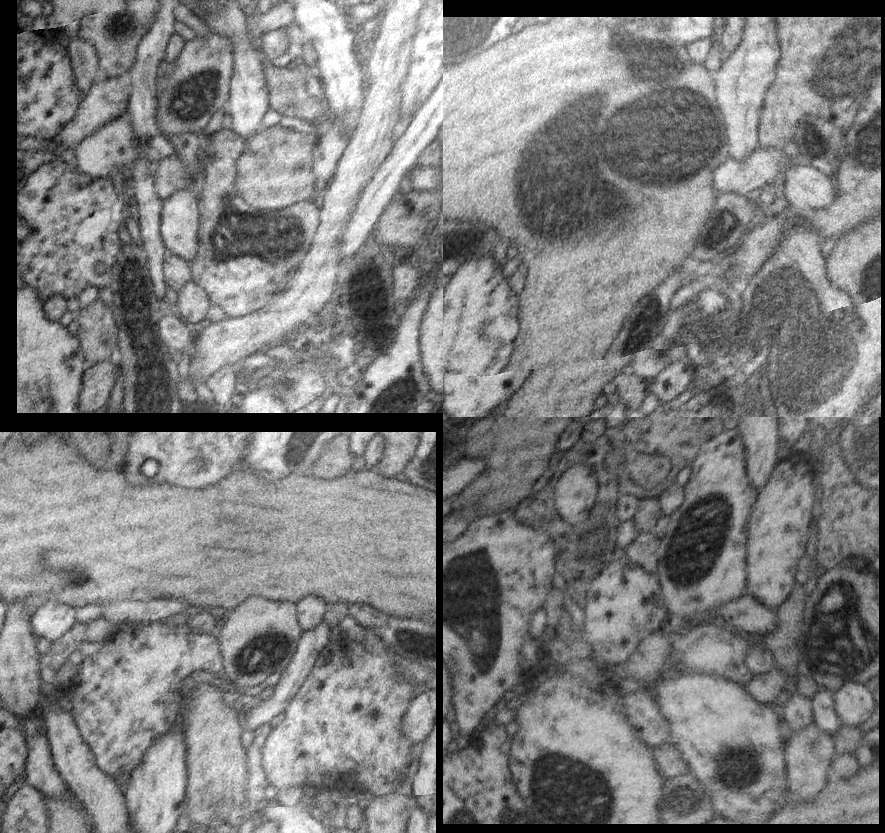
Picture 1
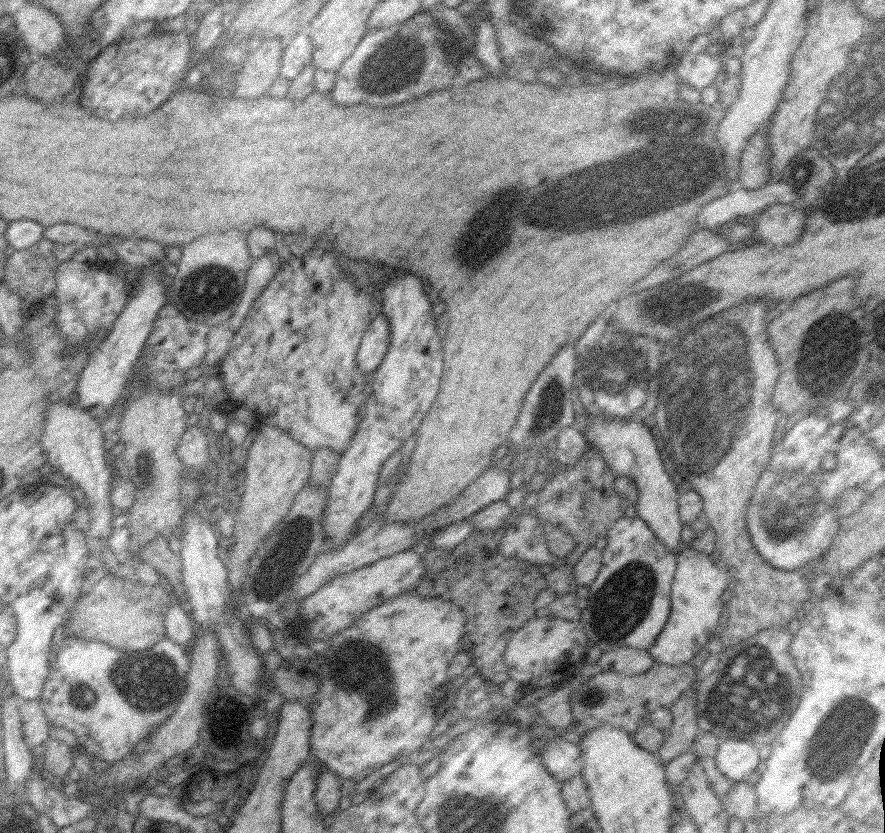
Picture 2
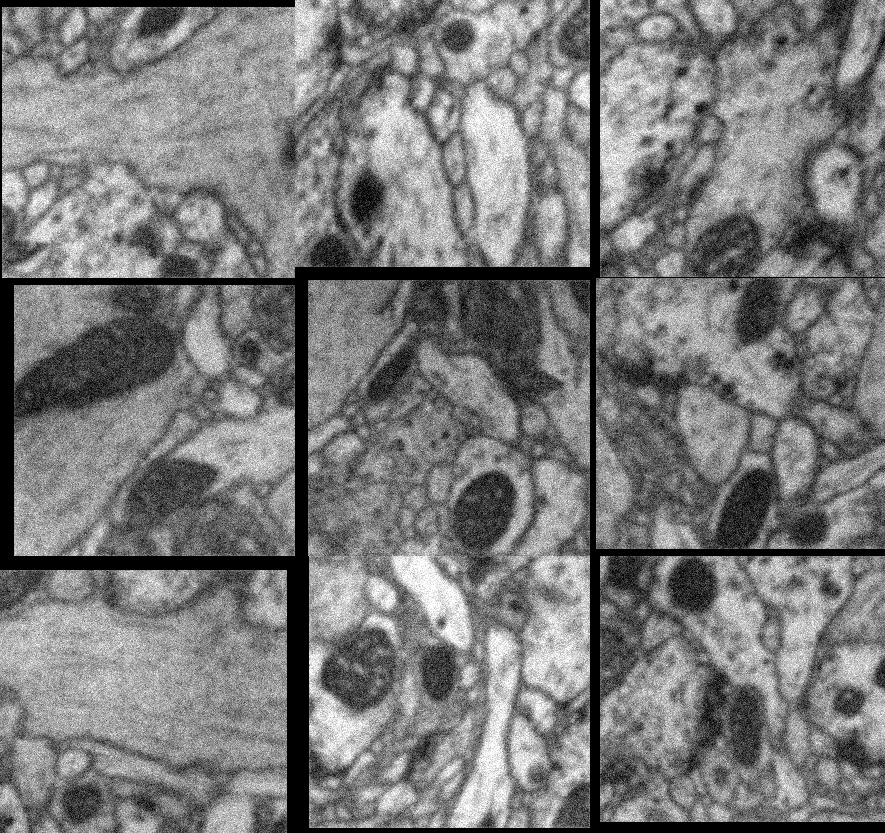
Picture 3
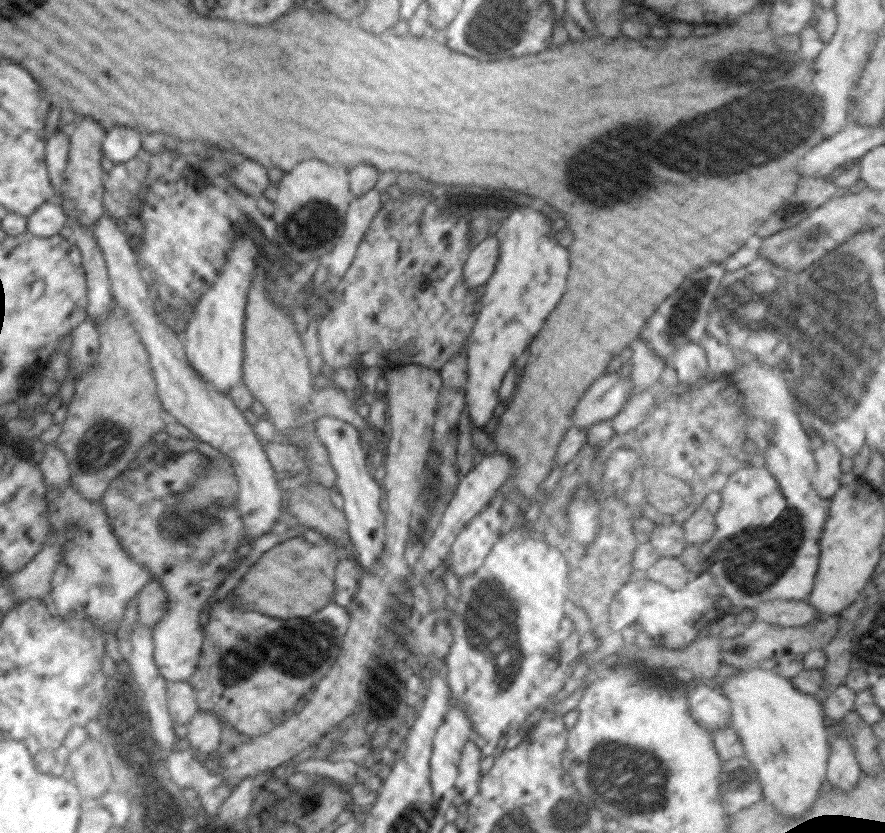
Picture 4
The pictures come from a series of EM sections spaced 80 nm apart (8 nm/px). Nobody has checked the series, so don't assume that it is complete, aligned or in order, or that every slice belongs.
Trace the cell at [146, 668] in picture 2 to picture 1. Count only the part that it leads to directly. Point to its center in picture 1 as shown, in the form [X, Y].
[241, 255]

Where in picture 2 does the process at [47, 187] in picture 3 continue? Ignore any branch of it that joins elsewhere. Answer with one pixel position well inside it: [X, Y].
[261, 273]

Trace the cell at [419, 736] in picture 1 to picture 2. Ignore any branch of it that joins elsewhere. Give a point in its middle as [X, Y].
[373, 347]

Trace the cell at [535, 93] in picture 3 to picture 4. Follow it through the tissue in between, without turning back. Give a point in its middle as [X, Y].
[838, 652]

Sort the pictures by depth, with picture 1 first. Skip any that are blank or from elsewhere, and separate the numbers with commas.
1, 4, 2, 3

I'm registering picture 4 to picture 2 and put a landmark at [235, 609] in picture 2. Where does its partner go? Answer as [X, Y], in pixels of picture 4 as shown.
[395, 564]

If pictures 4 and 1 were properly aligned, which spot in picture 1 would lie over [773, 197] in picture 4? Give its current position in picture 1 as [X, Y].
[707, 209]

